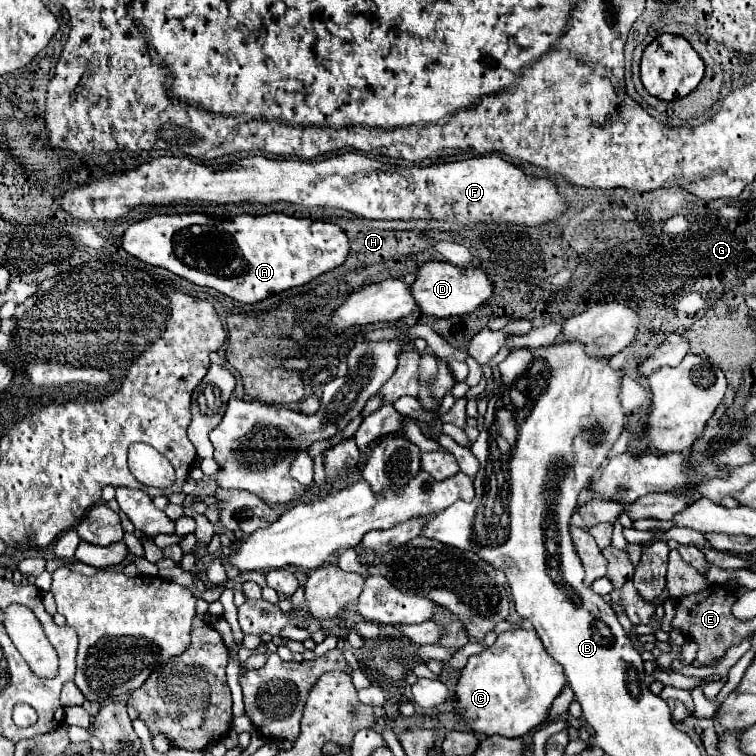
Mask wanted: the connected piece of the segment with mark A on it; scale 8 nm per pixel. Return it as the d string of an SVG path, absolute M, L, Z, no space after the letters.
M183 213L157 215L131 225L123 235L123 249L145 263L163 267L195 285L217 289L219 293L241 303L259 303L269 295L305 285L311 279L343 265L349 255L349 237L339 225L313 219L297 219L283 213L269 213L259 217L239 215L233 219L213 219L201 213Z

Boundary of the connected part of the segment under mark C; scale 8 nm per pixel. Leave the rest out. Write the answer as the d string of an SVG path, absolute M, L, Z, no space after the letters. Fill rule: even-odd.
M519 629L519 631L507 631L501 633L495 641L495 645L485 647L483 653L473 655L465 669L461 671L461 677L457 681L455 695L451 697L455 715L465 723L467 729L473 733L481 733L485 737L501 735L501 737L521 737L535 727L539 727L543 721L547 721L549 709L553 699L561 693L565 685L565 673L559 663L555 663L553 657L545 651L541 639L533 629Z

